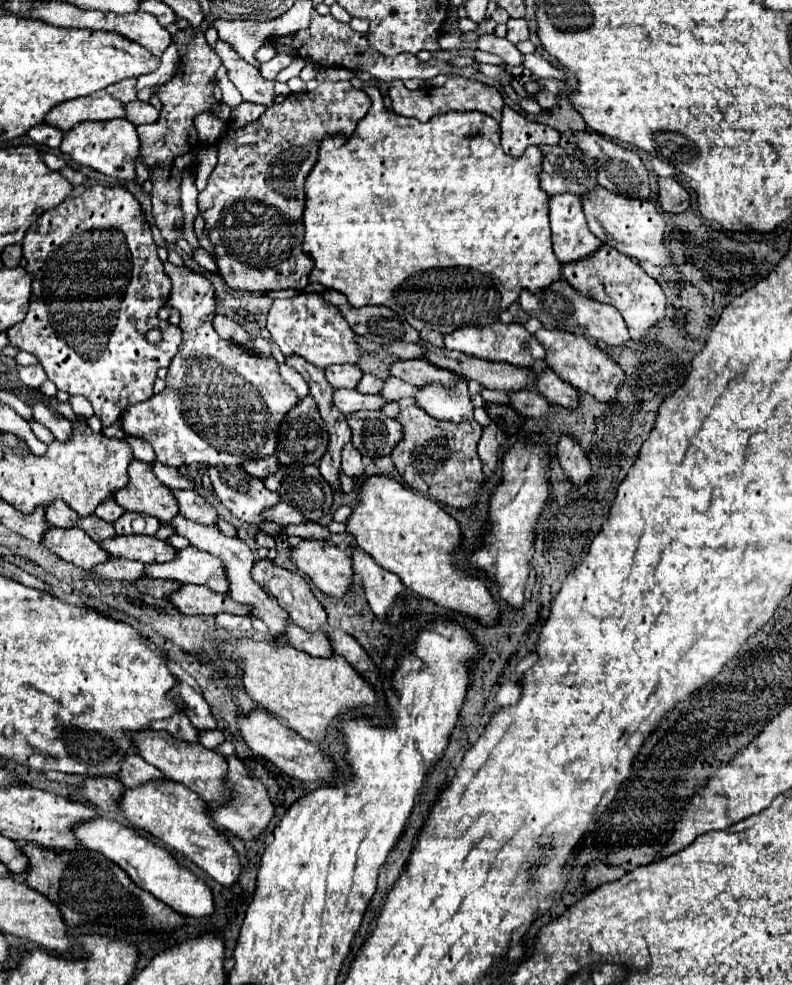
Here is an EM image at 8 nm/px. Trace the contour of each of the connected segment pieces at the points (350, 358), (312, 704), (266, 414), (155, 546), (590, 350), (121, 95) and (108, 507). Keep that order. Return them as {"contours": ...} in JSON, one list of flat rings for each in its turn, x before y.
{"contours":[[[298,294,294,298,274,300,268,312,268,332,280,346,284,358,300,356,322,370,332,364,356,364,362,356,354,330,346,324,338,308,326,304,320,294]],[[250,638,228,640,222,644,222,656,244,662,242,680,248,696,310,742,322,742,334,718,344,716,354,708,376,704,372,684,358,676,342,656,314,658,290,646,270,646]],[[170,262,164,264,166,274,172,280,172,292,168,304,180,312,180,328,184,340,180,344,178,354,174,356,168,376,166,390,152,396,146,402,128,406,122,414,122,426,130,436,142,438,152,444,156,458,166,466,184,466,184,464,234,464,242,466,246,460,266,458,276,454,276,442,280,434,280,422,294,408,300,398,294,388,284,384,278,362,270,358,260,358,254,352,244,350,242,346,228,342,216,334,212,328,212,318,216,314,216,300,212,284,196,272,188,268,178,268]],[[116,536,100,542,100,546,110,556,138,560,142,564,162,564,166,560,174,560,176,552,176,548,172,548,168,542,154,536]],[[540,328,536,332,536,338,540,340,540,344,548,352,546,364,562,380,566,380,568,384,572,384,576,390,582,390,582,392,594,396,600,402,610,404,610,402,616,402,618,400,618,390,620,390,626,374,598,346,592,346,586,338,582,338,578,334,570,334,570,332,562,332,562,330,546,330,546,328]],[[130,78,130,80,122,80,122,82,118,82,118,84,112,84,112,86,108,86,106,90,108,90,114,98,122,100,124,104,128,104,128,102,132,102,132,100,138,98,138,96,136,96,136,78]],[[112,498,112,500,106,500,104,504,100,504,100,506,96,508,96,516,102,518,102,520,106,520,106,522,110,522,110,524,116,522,122,514,124,514,124,508,120,508,114,498]]]}

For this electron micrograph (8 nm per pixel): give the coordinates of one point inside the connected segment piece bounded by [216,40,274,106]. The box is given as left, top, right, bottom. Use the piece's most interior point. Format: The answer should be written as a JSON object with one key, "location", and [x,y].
{"location":[254,89]}

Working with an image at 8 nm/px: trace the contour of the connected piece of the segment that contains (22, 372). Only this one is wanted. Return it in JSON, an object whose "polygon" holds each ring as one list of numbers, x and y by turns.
{"polygon":[[40,364,38,366,16,366,16,374,30,388,40,388,42,382,46,380,46,374]]}

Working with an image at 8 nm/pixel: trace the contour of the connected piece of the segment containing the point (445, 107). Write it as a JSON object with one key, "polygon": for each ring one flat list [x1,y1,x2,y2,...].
{"polygon":[[450,76,450,82,446,82,440,88,432,88,430,94,422,88,420,90,408,90,402,84,402,80,392,80,390,82,390,96,392,96,392,104,396,106,398,114,406,114,406,116,416,118,420,122,428,122,432,116,446,114,452,110,456,110,456,112,478,110,478,112,484,112,484,114,488,114,500,122,502,120,502,108,504,108,504,98,496,88,486,86,482,82,476,82,476,80,466,80,460,76]]}

